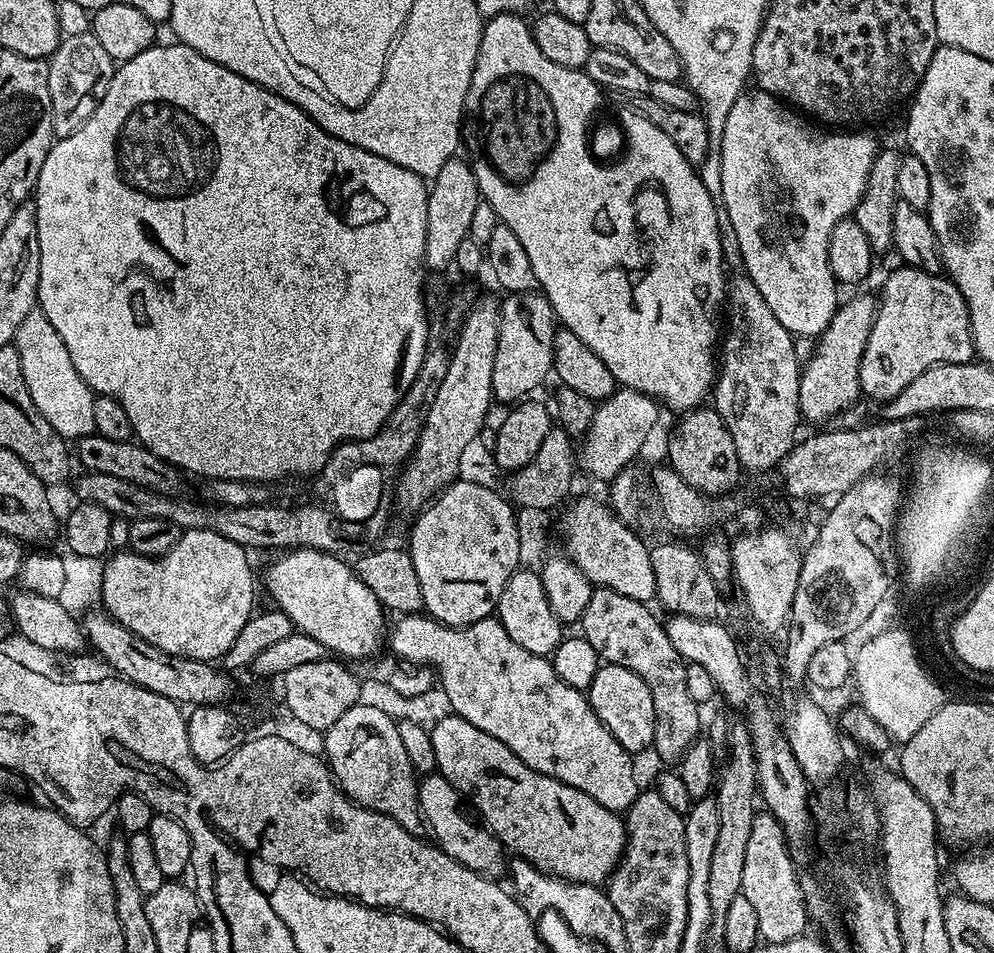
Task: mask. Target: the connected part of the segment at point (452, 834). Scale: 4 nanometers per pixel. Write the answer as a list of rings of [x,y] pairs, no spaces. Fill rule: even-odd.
[[[428,774],[419,781],[420,786],[420,811],[423,823],[426,828],[432,831],[431,839],[437,848],[454,862],[466,866],[475,872],[481,872],[483,876],[489,878],[499,877],[499,872],[503,873],[506,868],[506,849],[500,843],[495,834],[489,832],[483,823],[471,820],[466,813],[460,809],[462,797],[457,792],[455,786],[442,775]]]

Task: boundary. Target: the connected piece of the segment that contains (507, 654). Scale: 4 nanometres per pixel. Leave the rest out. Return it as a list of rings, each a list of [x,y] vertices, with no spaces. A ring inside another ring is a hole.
[[[404,614],[397,620],[400,621],[390,628],[391,651],[416,664],[428,665],[436,673],[439,687],[444,687],[444,696],[452,707],[449,709],[455,715],[470,722],[470,726],[478,726],[478,730],[486,730],[486,734],[498,738],[498,742],[514,750],[526,766],[566,786],[574,786],[574,790],[582,790],[582,794],[590,794],[590,798],[606,806],[606,810],[627,813],[628,807],[642,791],[642,785],[636,781],[636,772],[632,769],[633,757],[600,721],[587,695],[581,689],[566,686],[566,682],[558,678],[549,657],[522,650],[522,646],[506,634],[496,618],[479,620],[467,624],[465,628],[450,628],[427,614]]]

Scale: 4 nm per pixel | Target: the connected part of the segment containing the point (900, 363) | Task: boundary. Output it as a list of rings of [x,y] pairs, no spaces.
[[[899,266],[878,292],[876,317],[860,363],[860,391],[872,400],[893,400],[922,370],[946,362],[971,364],[976,356],[966,302],[947,275]]]

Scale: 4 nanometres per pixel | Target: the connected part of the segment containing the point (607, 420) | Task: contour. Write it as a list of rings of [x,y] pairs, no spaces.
[[[617,387],[606,400],[597,403],[594,418],[582,437],[584,445],[578,448],[579,467],[585,468],[596,480],[610,482],[623,468],[637,459],[644,448],[648,435],[656,428],[662,408],[652,397],[633,388]]]

